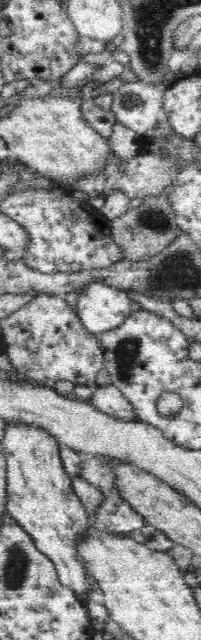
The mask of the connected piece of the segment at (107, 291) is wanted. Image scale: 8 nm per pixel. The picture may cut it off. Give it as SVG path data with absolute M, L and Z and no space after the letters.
M91 282L80 289L77 314L89 332L100 336L123 324L131 314L131 303L126 292L101 282Z

